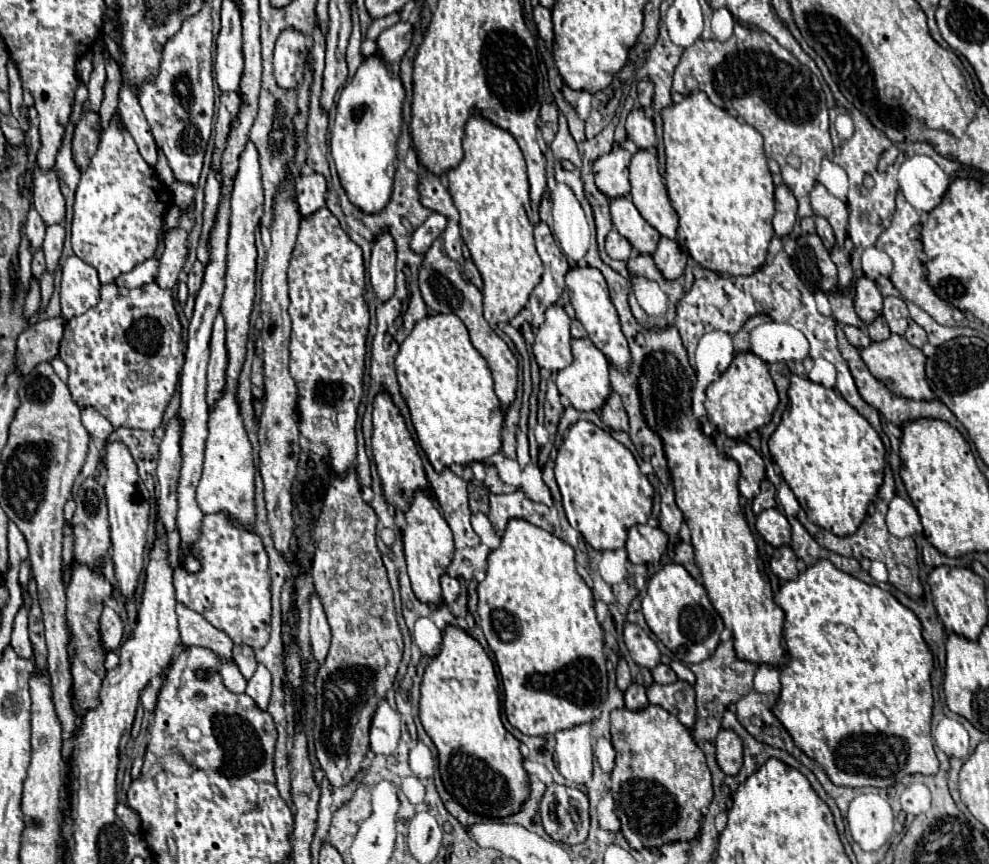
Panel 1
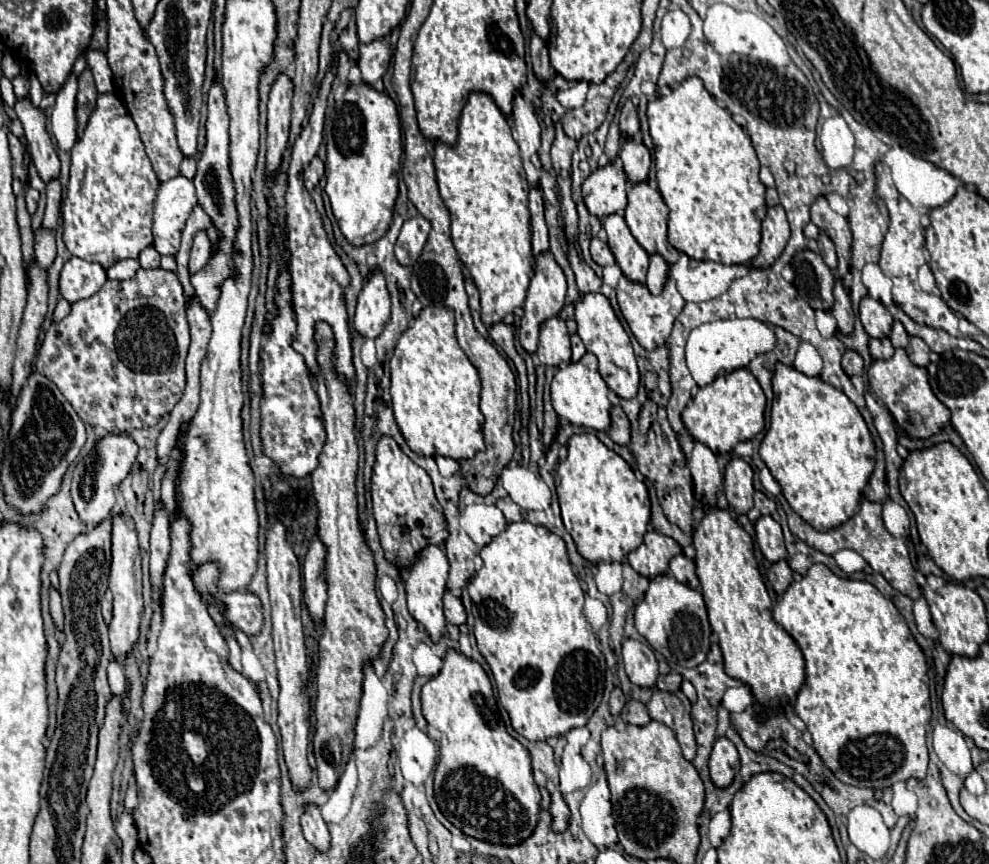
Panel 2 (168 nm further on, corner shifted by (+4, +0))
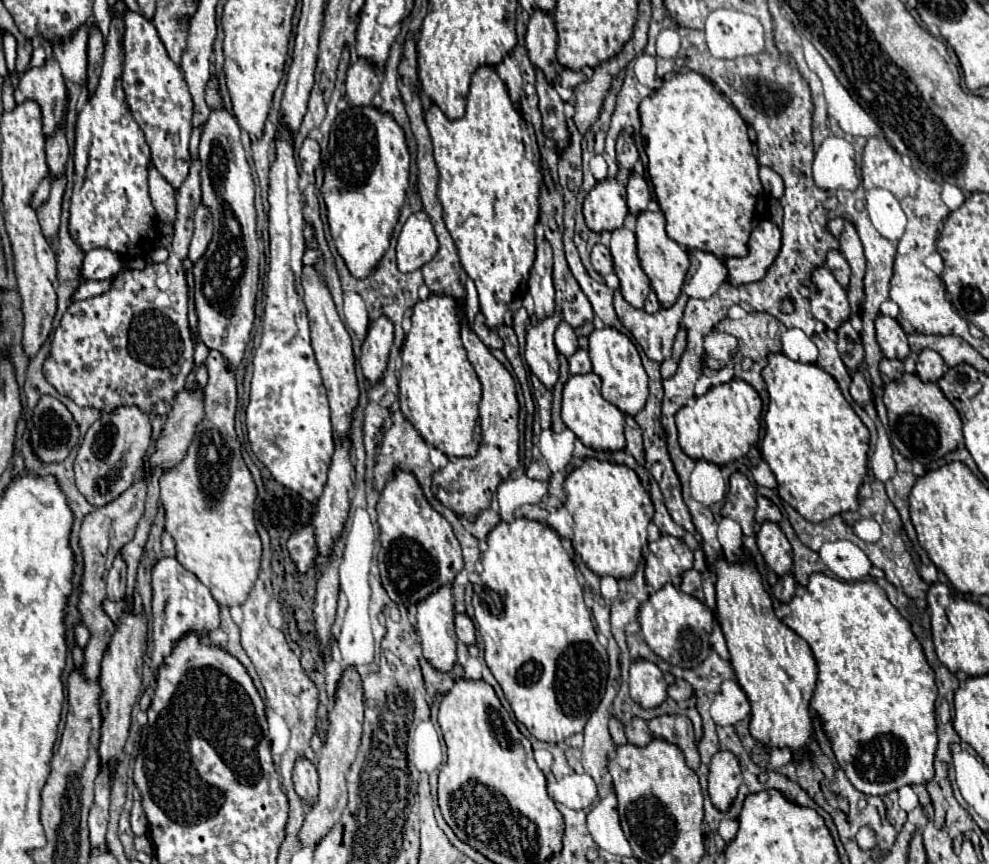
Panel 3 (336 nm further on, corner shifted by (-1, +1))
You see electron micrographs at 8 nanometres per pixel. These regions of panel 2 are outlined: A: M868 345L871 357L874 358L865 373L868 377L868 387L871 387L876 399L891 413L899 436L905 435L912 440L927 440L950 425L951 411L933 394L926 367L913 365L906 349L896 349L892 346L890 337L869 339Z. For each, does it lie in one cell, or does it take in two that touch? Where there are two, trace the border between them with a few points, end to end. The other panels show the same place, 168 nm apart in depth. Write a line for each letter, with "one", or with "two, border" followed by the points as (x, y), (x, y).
A: two, border (896, 349), (890, 357), (874, 360)

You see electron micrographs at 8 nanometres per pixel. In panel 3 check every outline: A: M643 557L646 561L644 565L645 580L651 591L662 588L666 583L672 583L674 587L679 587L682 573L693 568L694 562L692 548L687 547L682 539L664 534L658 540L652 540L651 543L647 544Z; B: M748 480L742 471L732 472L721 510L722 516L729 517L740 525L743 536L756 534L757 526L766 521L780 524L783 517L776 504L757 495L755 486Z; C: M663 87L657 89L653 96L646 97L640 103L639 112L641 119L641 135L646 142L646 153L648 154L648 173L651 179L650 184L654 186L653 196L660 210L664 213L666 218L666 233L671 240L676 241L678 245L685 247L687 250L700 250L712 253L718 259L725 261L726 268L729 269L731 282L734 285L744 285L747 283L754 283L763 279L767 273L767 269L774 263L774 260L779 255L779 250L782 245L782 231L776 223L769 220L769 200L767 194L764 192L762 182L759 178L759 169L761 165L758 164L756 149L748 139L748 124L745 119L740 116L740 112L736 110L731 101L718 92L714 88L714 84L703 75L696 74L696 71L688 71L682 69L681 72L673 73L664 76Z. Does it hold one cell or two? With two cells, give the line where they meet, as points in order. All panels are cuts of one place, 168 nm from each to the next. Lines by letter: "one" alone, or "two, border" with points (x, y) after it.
A: one
B: two, border (757, 495), (754, 512), (754, 523), (756, 526)
C: two, border (768, 218), (751, 231), (747, 240), (748, 251), (744, 256), (722, 259)

